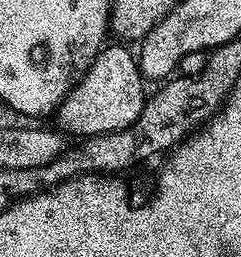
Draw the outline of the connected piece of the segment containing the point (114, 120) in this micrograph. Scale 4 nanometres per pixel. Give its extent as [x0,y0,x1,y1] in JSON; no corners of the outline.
[57,46,145,137]

